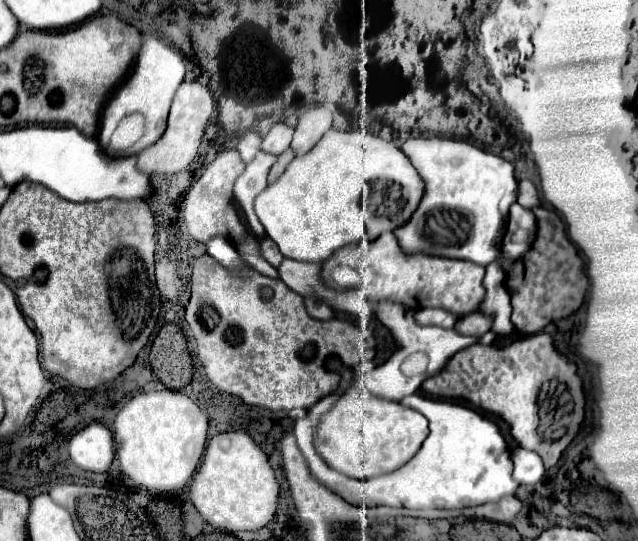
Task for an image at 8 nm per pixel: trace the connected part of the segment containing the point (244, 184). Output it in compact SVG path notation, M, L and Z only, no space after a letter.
M259 151L257 157L251 163L247 163L247 169L243 171L243 175L239 175L239 179L235 181L235 189L233 189L235 199L237 199L237 203L241 205L245 217L247 217L249 229L259 239L265 237L265 229L263 229L263 225L259 223L259 219L253 211L253 201L267 187L267 175L269 175L269 169L273 167L275 161L277 161L275 155Z

